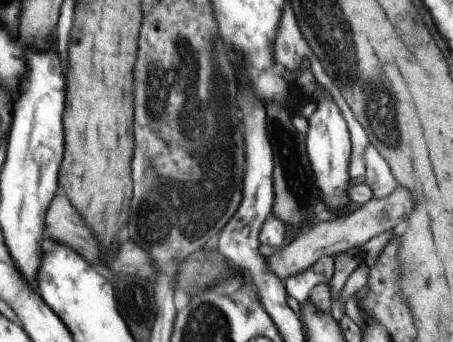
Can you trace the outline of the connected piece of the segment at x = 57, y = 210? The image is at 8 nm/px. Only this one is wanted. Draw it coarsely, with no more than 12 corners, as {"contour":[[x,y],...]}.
{"contour":[[61,194],[47,210],[45,234],[99,264],[101,252]]}

